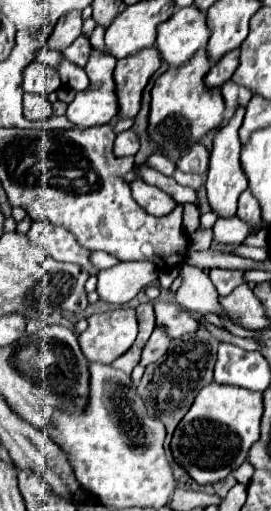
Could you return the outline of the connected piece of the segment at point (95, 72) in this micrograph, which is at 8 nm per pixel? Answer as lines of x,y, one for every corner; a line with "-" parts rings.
92,50
85,71
92,76
88,90
78,92
74,102
66,110
66,118
82,128
110,124
118,114
118,98
116,84
112,78
116,66
114,56
106,56
102,52

